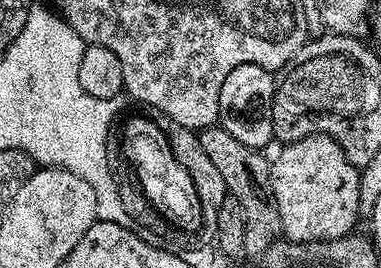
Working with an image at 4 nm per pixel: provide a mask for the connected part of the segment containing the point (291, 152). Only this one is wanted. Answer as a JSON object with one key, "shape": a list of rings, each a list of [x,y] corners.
{"shape":[[[318,131],[308,136],[282,144],[277,158],[272,158],[269,167],[269,186],[273,192],[273,202],[279,211],[281,232],[290,242],[331,241],[348,236],[357,221],[357,211],[362,210],[361,175],[358,166],[353,165],[339,147],[339,143],[328,132]]]}

